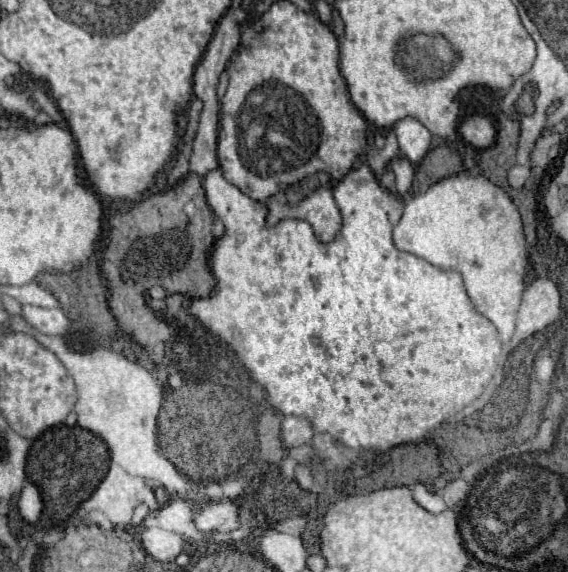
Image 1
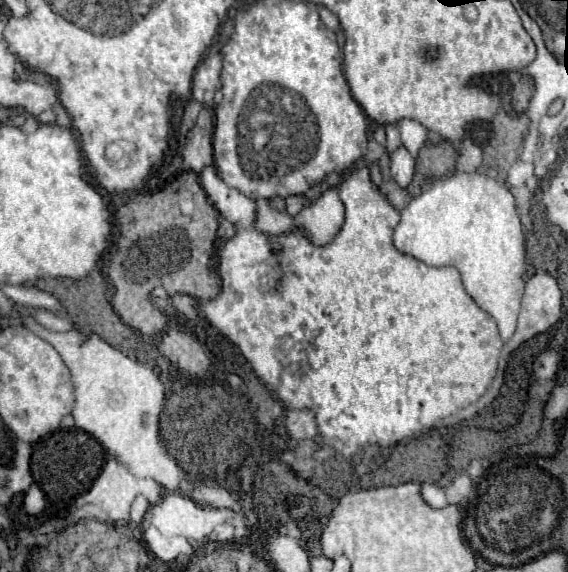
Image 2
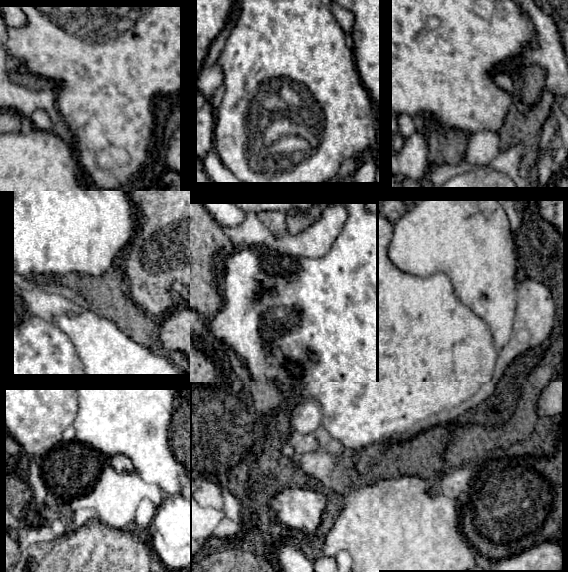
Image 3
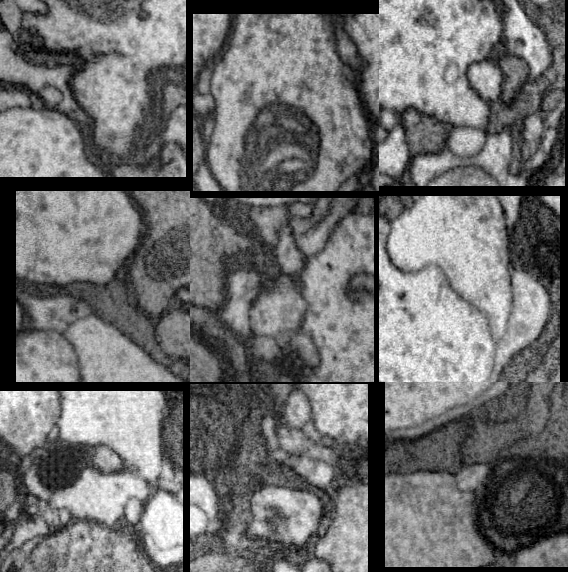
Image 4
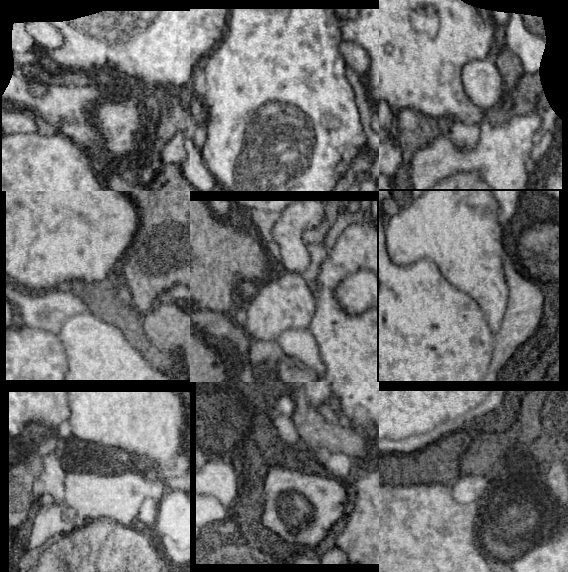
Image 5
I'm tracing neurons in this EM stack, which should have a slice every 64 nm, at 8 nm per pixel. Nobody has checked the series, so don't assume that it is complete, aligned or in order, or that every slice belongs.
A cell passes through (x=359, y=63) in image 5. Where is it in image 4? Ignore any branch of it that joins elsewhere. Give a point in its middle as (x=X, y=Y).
(x=346, y=50)

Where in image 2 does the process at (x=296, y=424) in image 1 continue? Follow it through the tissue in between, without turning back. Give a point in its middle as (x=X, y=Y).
(x=301, y=426)

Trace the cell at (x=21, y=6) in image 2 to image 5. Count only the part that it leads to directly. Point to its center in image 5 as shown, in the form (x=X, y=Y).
(x=46, y=36)

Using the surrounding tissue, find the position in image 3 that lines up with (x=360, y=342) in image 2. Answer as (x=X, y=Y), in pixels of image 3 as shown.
(x=357, y=355)

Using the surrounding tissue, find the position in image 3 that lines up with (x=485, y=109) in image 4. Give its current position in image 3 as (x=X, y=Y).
(x=502, y=110)

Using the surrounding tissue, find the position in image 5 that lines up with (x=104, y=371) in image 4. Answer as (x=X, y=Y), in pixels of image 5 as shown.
(x=94, y=369)

